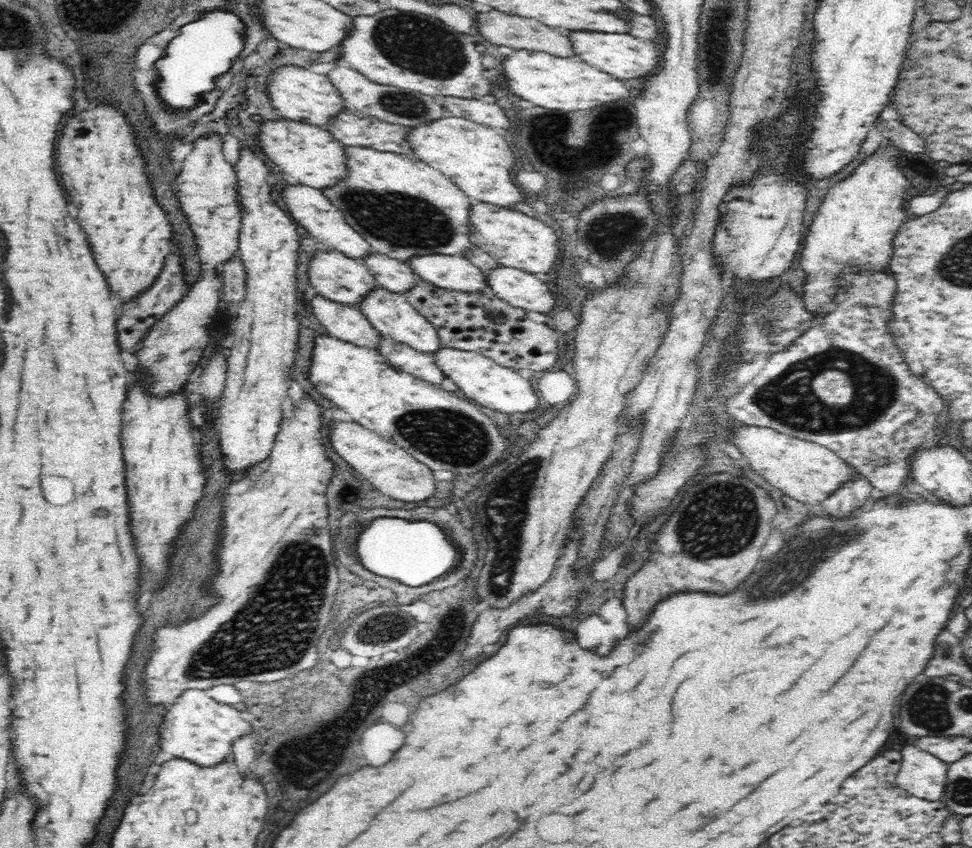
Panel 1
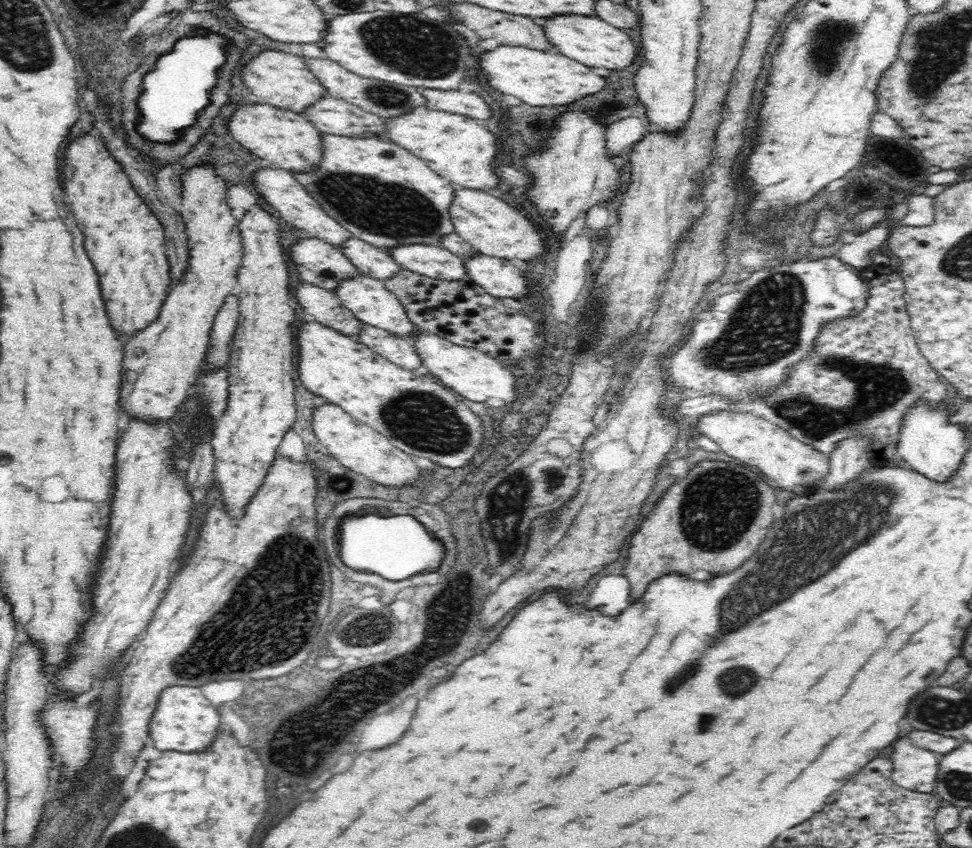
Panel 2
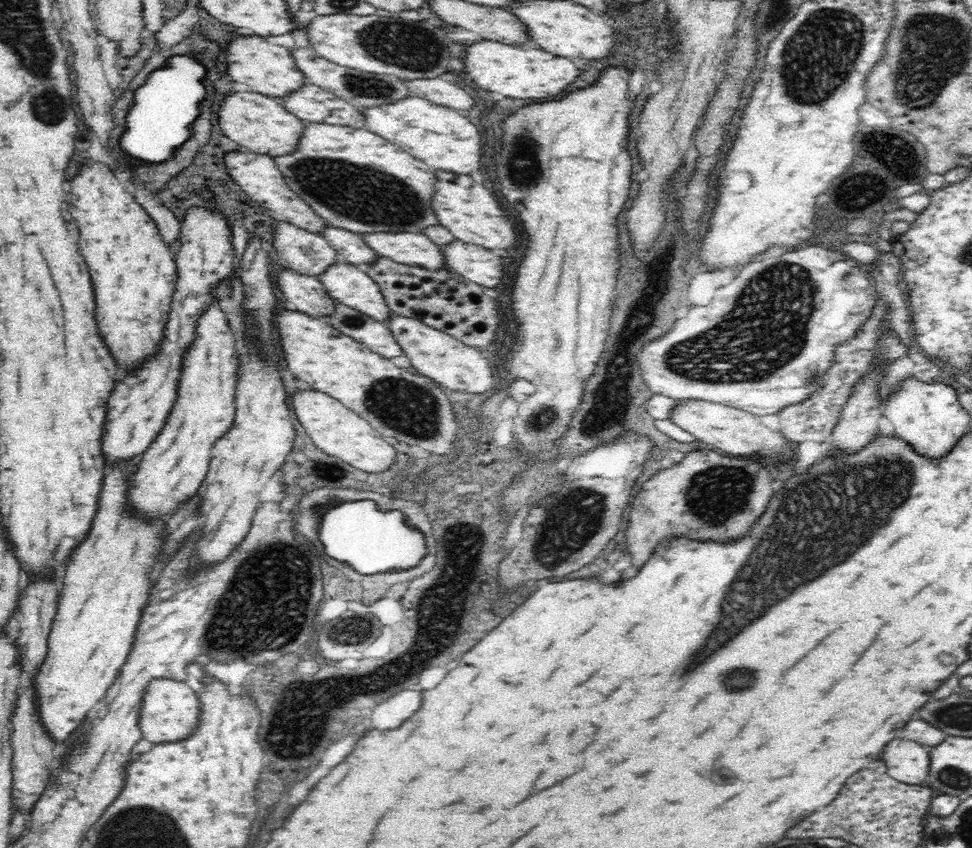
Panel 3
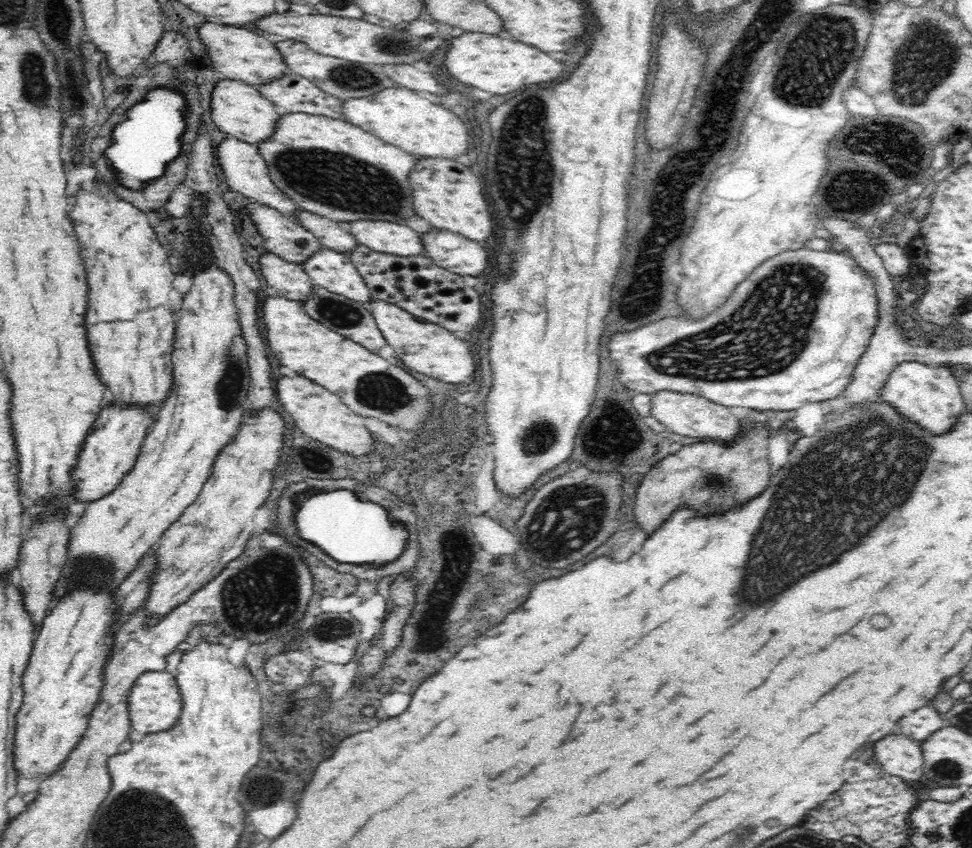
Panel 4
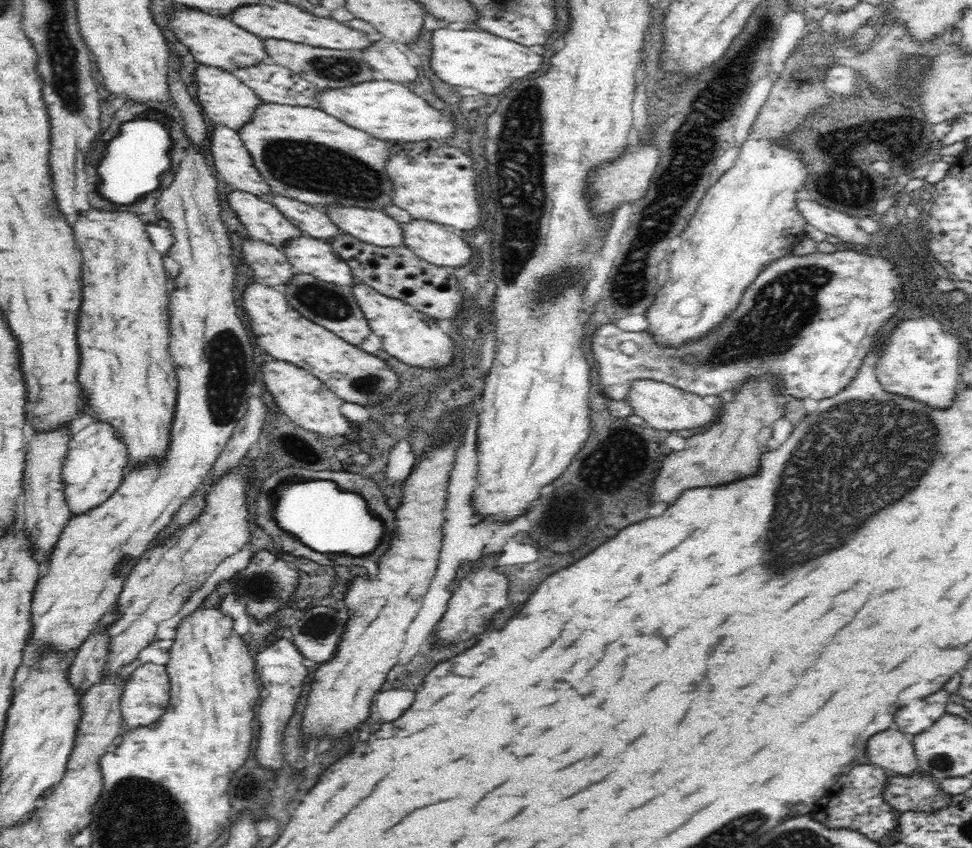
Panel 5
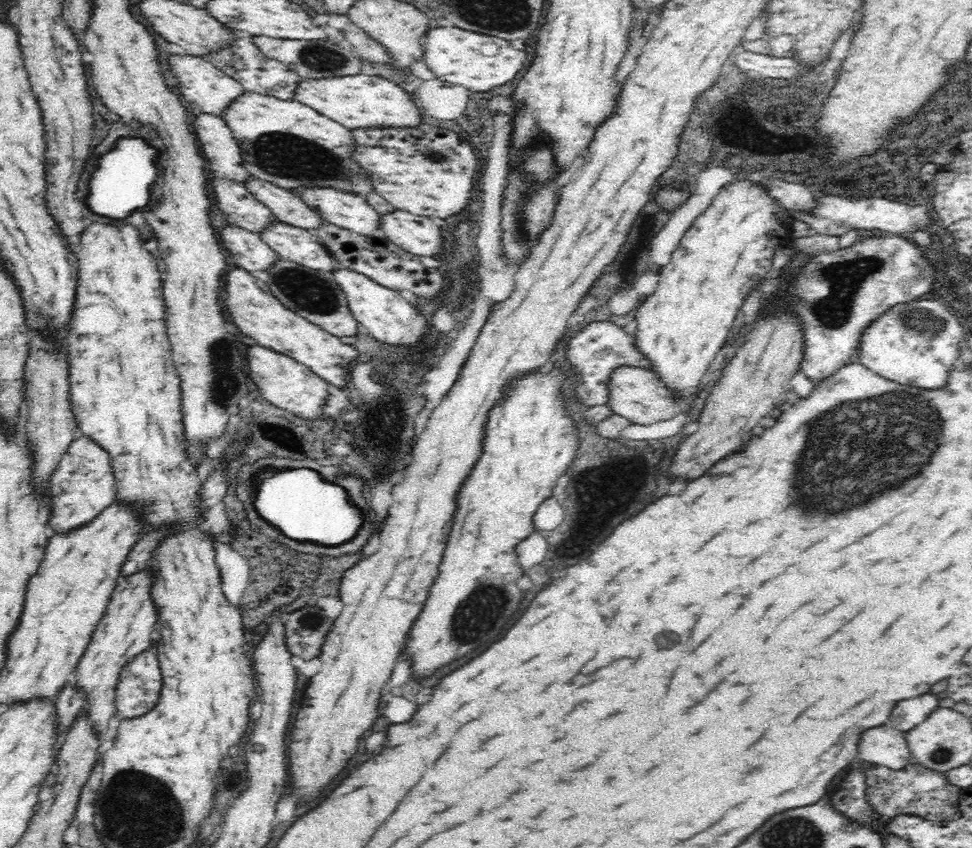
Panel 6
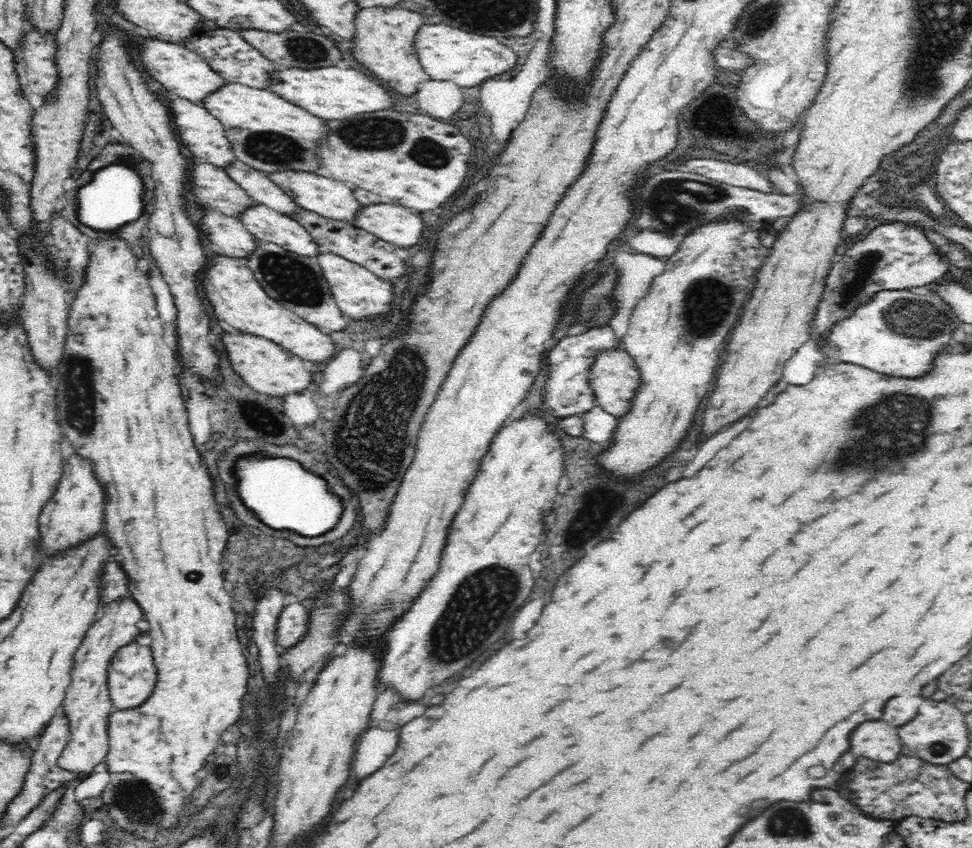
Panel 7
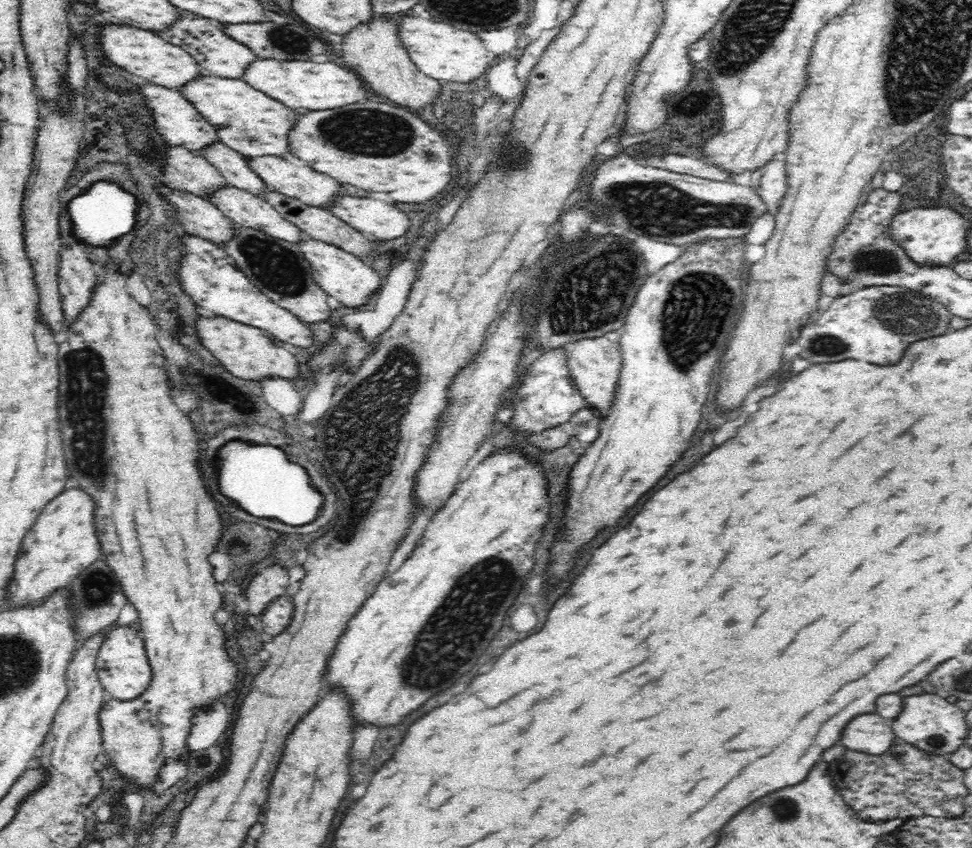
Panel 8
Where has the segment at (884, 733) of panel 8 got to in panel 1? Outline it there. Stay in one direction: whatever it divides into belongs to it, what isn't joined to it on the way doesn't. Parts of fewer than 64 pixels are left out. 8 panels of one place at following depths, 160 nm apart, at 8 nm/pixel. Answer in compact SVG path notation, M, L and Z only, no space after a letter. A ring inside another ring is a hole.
M916 744L902 750L901 768L897 784L912 797L928 802L943 801L949 764L923 752Z

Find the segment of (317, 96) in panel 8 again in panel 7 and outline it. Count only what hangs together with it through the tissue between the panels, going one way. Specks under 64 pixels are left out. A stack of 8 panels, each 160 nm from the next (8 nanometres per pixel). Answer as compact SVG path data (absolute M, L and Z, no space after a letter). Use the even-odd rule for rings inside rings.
M331 67L308 71L292 68L282 69L276 78L276 82L270 84L268 90L291 101L292 104L300 105L325 121L342 122L352 116L395 110L391 90L386 90L384 86L374 82L370 74L363 70Z

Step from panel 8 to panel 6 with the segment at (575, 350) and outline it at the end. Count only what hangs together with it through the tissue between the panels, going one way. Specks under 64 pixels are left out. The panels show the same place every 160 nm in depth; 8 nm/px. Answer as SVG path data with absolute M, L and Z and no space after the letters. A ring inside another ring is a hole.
M622 367L615 371L611 382L611 400L607 404L614 413L642 426L672 420L692 410L685 398L681 398L678 392L673 392L656 372L632 367Z

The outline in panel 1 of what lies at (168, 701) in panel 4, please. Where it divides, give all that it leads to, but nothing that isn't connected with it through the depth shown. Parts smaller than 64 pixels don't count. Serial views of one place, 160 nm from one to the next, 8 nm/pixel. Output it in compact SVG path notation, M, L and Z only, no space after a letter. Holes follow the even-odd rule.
M186 690L168 705L159 742L161 750L172 754L174 759L189 760L200 767L210 768L231 760L232 744L244 736L251 736L252 730L254 727L250 721L244 720L240 709L218 703L204 690Z

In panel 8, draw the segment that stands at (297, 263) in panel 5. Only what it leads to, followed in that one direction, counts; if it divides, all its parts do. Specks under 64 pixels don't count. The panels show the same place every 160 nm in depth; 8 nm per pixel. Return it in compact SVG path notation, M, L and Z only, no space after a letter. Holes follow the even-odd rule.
M230 186L222 188L210 201L238 227L241 225L266 230L272 237L300 245L308 239L305 232L281 214L264 198Z

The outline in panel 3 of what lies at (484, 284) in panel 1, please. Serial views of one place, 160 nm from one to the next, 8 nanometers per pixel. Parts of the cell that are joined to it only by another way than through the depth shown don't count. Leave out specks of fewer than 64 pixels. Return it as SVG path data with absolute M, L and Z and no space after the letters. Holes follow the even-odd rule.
M380 232L362 235L362 238L381 258L428 271L450 270L442 246L436 245L424 234Z

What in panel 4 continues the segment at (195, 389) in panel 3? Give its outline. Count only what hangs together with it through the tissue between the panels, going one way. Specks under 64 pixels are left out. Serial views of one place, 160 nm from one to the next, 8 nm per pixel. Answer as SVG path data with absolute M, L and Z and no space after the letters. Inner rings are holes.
M205 264L205 270L196 272L196 276L192 277L191 288L180 305L180 318L177 320L177 334L171 354L173 384L159 407L157 422L144 440L134 468L131 468L112 492L87 503L76 524L70 528L68 567L64 568L63 579L56 588L56 600L67 591L69 578L76 572L76 560L100 559L104 564L111 564L115 574L111 584L118 588L126 576L137 567L144 554L156 546L171 524L180 518L186 507L200 494L203 484L212 472L216 456L236 436L244 416L244 404L247 404L250 373L237 316L234 284L230 277L216 269L214 264Z

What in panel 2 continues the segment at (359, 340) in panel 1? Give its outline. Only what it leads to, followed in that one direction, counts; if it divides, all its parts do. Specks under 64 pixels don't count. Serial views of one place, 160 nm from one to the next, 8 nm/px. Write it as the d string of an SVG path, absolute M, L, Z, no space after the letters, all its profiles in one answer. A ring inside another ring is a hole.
M300 282L296 286L296 300L303 308L302 317L308 323L320 324L344 336L356 338L362 333L365 324L352 311L336 292Z

